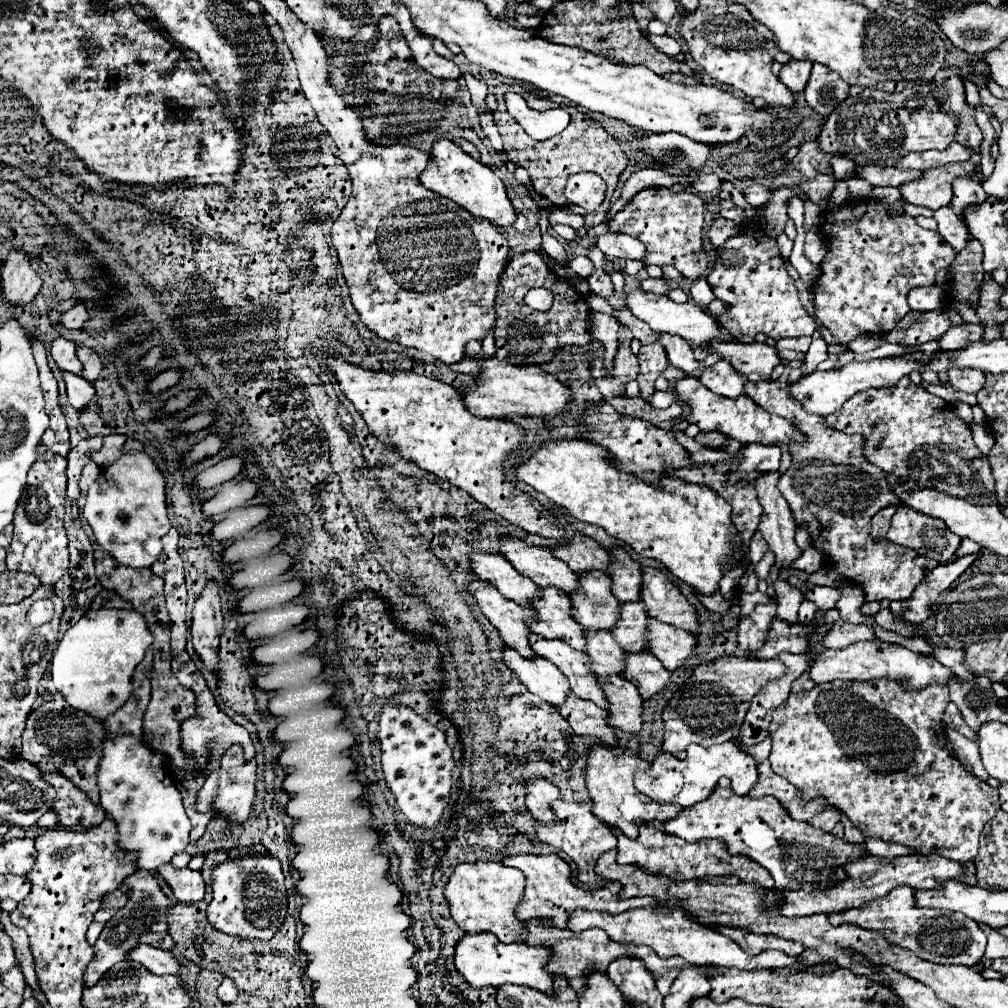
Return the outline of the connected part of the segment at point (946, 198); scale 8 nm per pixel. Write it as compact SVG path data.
M946 164L932 170L926 170L920 180L906 182L900 186L900 192L906 202L926 206L930 210L938 210L942 206L950 206L952 200L952 182L956 178L972 176L964 164Z

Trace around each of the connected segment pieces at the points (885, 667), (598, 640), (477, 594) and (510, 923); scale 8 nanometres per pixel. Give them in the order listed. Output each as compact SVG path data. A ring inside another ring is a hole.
M882 640L874 642L858 642L842 650L824 650L818 660L810 668L810 678L816 684L832 682L832 680L876 680L876 678L892 678L898 682L904 690L922 690L930 684L944 684L948 686L950 680L956 678L956 674L942 666L934 656L930 654L916 654L900 644L890 644Z
M584 630L588 636L588 650L586 654L592 660L592 672L596 676L616 676L624 672L624 658L626 652L616 646L614 636L606 630Z
M472 578L468 588L474 594L474 598L476 598L480 610L484 612L484 616L492 622L492 626L500 632L502 640L508 646L512 646L518 654L524 654L526 658L540 658L528 646L530 630L526 626L526 620L536 618L536 614L532 614L532 610L520 608L520 604L504 598L494 586L490 586L484 580Z
M474 862L474 864L460 864L456 872L450 876L446 884L446 900L450 906L450 914L456 924L466 934L478 932L492 932L498 936L500 942L522 942L526 926L520 918L516 918L516 906L524 898L524 874L520 870L498 864L498 862Z

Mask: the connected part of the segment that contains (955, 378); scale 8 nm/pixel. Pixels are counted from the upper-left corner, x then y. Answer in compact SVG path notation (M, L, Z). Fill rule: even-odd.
M950 370L950 384L960 392L978 394L984 388L984 374L980 370Z

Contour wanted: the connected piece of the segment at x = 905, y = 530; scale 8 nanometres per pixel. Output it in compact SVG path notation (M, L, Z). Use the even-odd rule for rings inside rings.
M900 506L896 510L886 538L940 564L948 562L956 554L962 540L938 518L926 518L926 514L908 506Z

